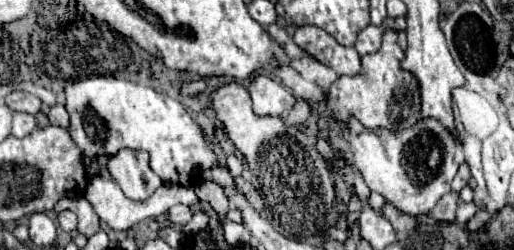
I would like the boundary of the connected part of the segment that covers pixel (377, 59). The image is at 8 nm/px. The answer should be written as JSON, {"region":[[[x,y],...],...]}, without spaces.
{"region":[[[386,29],[382,35],[382,47],[376,53],[362,57],[362,71],[354,77],[338,77],[328,89],[328,109],[338,121],[356,117],[364,127],[388,127],[392,131],[400,127],[412,127],[420,117],[420,87],[410,71],[404,71],[400,63],[404,51],[398,45],[398,31]]]}

